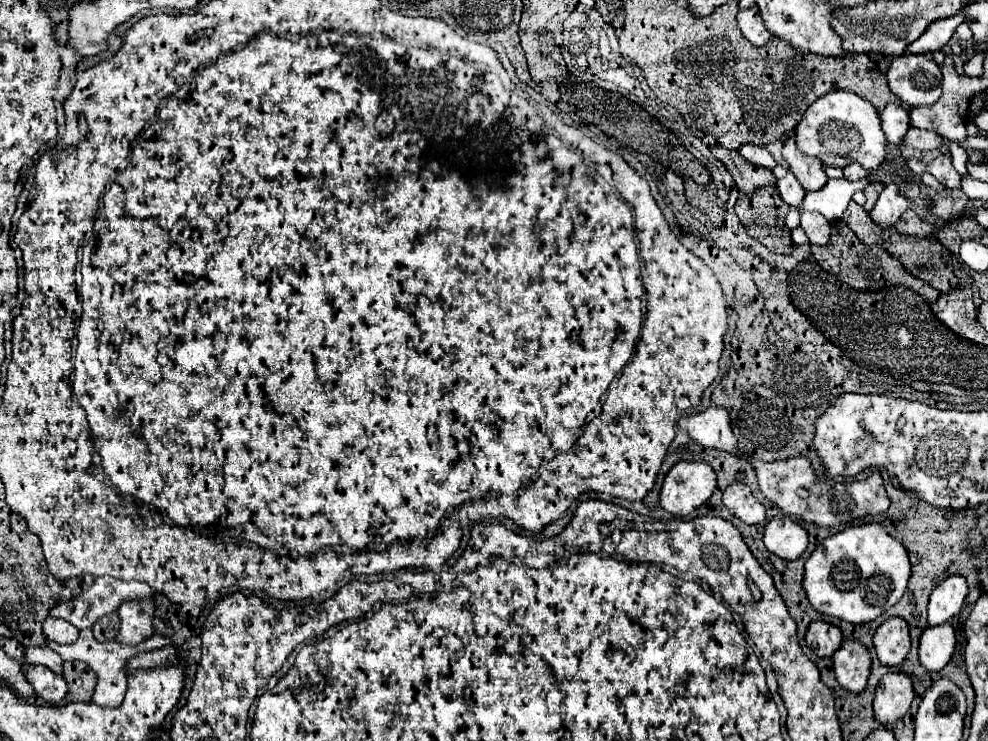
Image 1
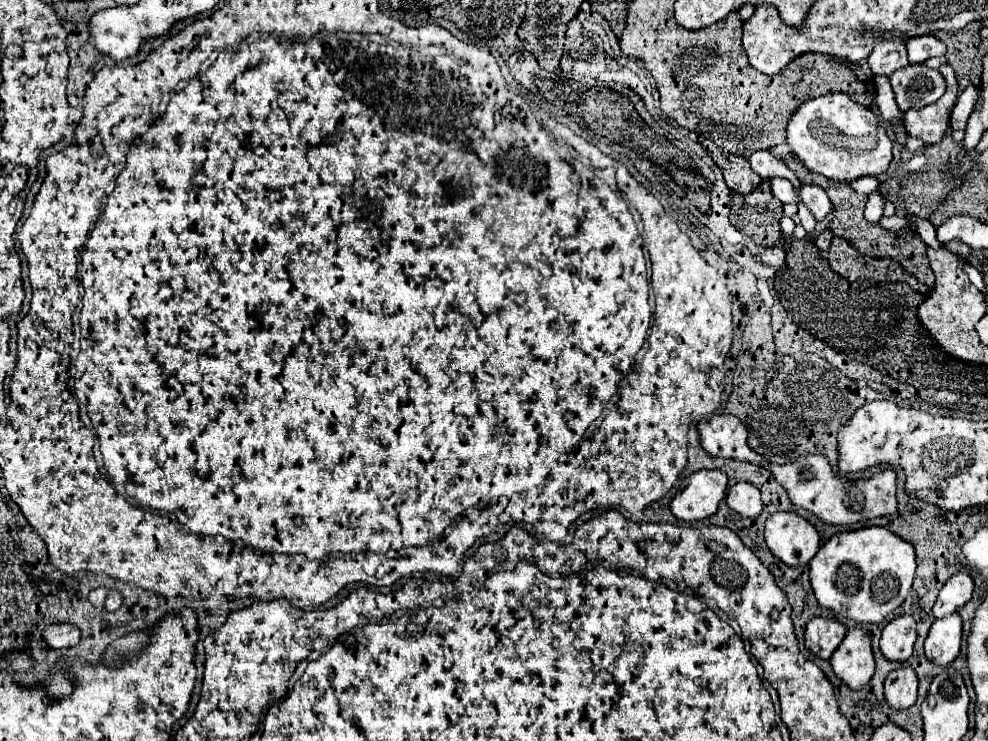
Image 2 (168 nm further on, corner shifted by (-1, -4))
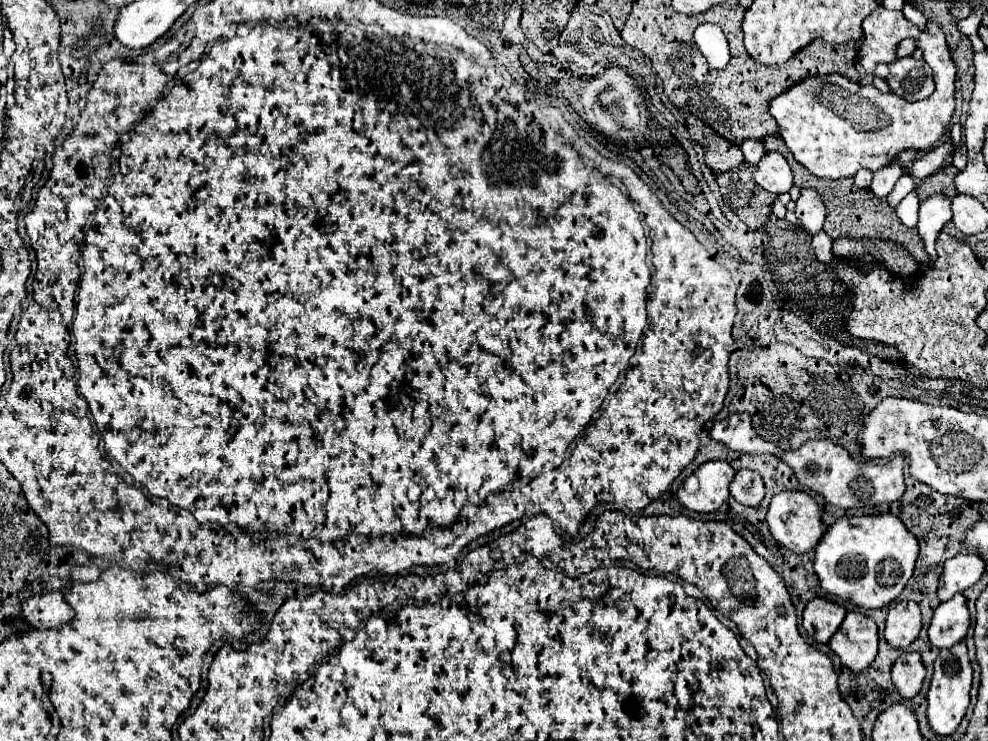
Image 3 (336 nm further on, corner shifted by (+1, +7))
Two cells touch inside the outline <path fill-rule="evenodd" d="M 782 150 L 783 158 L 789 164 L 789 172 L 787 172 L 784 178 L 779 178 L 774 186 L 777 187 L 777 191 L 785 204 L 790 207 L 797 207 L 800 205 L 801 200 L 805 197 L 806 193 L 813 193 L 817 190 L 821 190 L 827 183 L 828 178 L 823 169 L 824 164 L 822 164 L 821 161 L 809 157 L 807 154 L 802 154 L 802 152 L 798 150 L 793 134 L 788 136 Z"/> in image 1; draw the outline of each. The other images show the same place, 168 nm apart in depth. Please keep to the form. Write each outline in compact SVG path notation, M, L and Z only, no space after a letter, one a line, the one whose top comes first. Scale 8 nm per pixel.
M793 134L788 136L782 150L783 158L789 164L789 171L797 178L805 193L813 193L825 186L828 178L823 169L824 164L807 154L802 154L796 146Z
M791 171L787 172L784 178L779 178L774 184L781 199L790 207L797 207L801 200L805 197L805 189L802 189L801 184Z

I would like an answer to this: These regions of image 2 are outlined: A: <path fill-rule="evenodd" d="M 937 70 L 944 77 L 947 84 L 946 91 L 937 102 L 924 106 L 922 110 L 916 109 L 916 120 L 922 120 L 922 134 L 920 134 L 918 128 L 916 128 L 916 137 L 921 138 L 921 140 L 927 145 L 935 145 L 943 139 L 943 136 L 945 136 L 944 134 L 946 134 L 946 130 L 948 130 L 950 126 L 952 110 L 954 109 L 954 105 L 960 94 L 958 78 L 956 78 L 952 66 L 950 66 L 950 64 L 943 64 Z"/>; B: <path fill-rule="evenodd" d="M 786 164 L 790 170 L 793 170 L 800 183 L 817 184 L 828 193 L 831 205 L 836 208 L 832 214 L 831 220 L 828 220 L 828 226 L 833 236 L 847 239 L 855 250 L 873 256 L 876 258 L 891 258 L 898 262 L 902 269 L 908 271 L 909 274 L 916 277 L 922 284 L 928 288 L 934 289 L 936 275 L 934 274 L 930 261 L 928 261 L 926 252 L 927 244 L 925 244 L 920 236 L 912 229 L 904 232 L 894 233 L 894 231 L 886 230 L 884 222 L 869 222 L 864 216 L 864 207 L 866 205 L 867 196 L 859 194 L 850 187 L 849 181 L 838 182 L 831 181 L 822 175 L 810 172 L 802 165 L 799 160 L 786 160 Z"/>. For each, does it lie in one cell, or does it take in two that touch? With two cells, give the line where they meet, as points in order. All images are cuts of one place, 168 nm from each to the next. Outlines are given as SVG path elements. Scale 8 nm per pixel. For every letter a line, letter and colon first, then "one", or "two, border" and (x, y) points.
A: one
B: one

